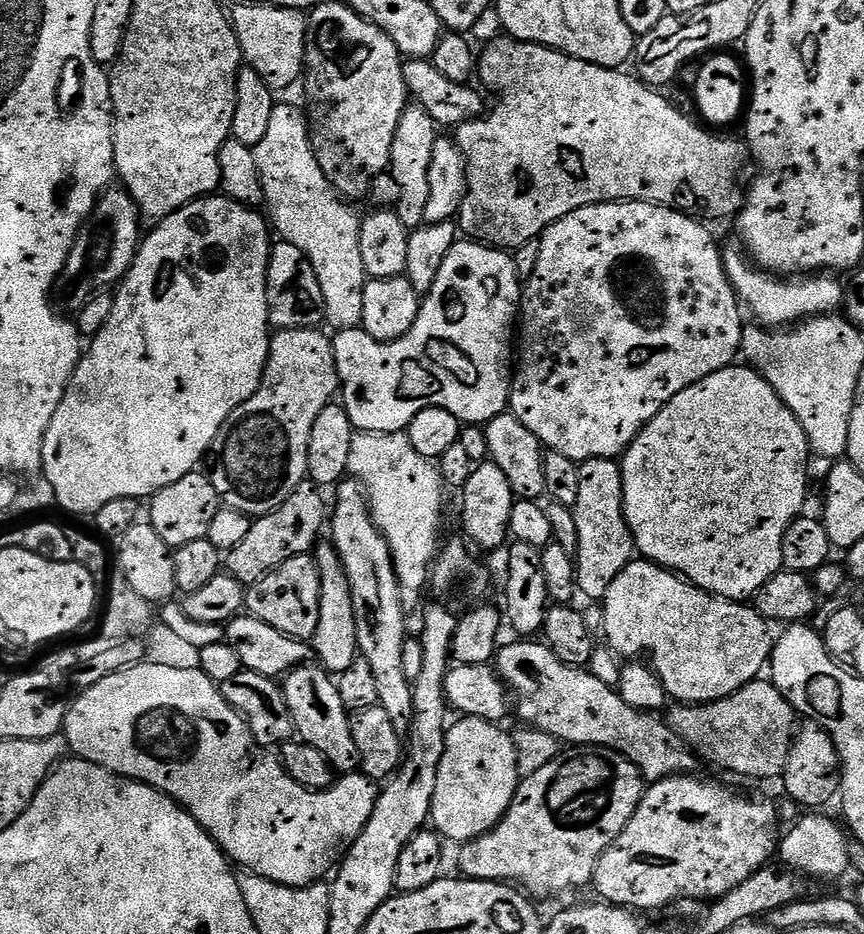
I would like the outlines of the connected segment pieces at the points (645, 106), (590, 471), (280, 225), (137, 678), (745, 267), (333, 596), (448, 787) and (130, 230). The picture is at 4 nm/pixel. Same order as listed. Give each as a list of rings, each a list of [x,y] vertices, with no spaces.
[[[503,38],[504,40],[496,40],[488,49],[483,53],[482,51],[478,56],[478,80],[485,84],[490,91],[496,92],[496,96],[500,101],[496,105],[491,105],[490,111],[481,116],[476,120],[468,120],[466,123],[459,125],[455,129],[454,139],[456,145],[460,148],[462,154],[464,155],[464,161],[468,167],[468,193],[466,198],[462,202],[460,207],[460,215],[458,217],[458,228],[461,233],[467,239],[477,243],[477,244],[487,244],[489,248],[498,248],[501,250],[515,250],[522,247],[526,242],[531,240],[539,240],[543,236],[544,231],[551,226],[551,224],[556,224],[562,218],[566,218],[574,210],[579,208],[585,208],[591,204],[614,204],[618,200],[641,200],[642,202],[650,202],[651,204],[664,204],[668,208],[679,208],[681,212],[686,212],[689,214],[695,214],[697,217],[703,218],[705,221],[713,222],[712,220],[724,220],[727,216],[735,217],[739,213],[740,209],[744,207],[744,197],[746,195],[746,176],[744,180],[744,167],[749,167],[750,164],[750,153],[748,150],[748,145],[743,139],[740,140],[723,140],[720,136],[715,136],[712,131],[707,127],[699,128],[694,121],[688,116],[683,116],[670,101],[664,96],[659,96],[657,89],[655,87],[649,86],[644,83],[643,80],[637,78],[635,75],[627,76],[627,71],[617,70],[614,68],[603,68],[597,64],[591,64],[585,60],[579,60],[573,56],[567,56],[565,52],[559,52],[553,48],[547,48],[545,44],[527,44],[525,40],[513,40],[511,38]]]
[[[594,458],[586,460],[580,464],[580,477],[578,478],[578,502],[572,507],[572,517],[574,518],[574,526],[578,526],[578,546],[574,554],[576,562],[576,586],[581,597],[585,596],[588,600],[603,601],[604,595],[610,590],[610,582],[614,582],[614,578],[618,578],[618,574],[622,574],[622,570],[626,570],[626,566],[632,563],[637,555],[636,543],[630,534],[630,526],[626,522],[626,514],[624,513],[624,490],[622,484],[622,470],[620,469],[620,460],[607,460],[606,458]]]
[[[277,103],[270,117],[270,130],[266,130],[254,151],[271,227],[280,231],[279,239],[283,243],[298,246],[298,250],[310,258],[310,266],[314,266],[314,274],[318,274],[318,286],[322,286],[327,327],[332,330],[361,327],[362,290],[366,283],[360,245],[362,216],[337,194],[326,174],[322,174],[322,166],[318,166],[312,149],[305,109]]]
[[[141,662],[135,664],[133,668],[123,668],[98,682],[94,682],[94,686],[83,689],[79,694],[81,696],[72,705],[67,705],[64,713],[64,731],[62,734],[68,740],[69,749],[77,757],[94,762],[119,776],[148,784],[152,788],[157,788],[159,792],[164,792],[171,800],[176,800],[211,834],[212,841],[224,851],[225,856],[233,865],[239,866],[241,864],[239,866],[241,869],[257,872],[262,878],[270,878],[274,882],[285,884],[291,888],[309,888],[311,884],[323,881],[324,875],[328,871],[331,873],[341,863],[342,857],[351,848],[352,843],[362,834],[366,822],[370,822],[370,814],[374,814],[374,806],[378,802],[381,789],[378,787],[377,781],[371,780],[369,776],[344,774],[337,779],[331,788],[327,788],[324,792],[315,792],[309,788],[304,788],[298,782],[294,782],[294,778],[290,778],[290,774],[284,768],[283,763],[277,757],[275,760],[272,754],[260,754],[264,756],[258,757],[252,764],[252,751],[257,751],[258,745],[252,738],[251,730],[248,729],[247,720],[232,709],[230,702],[226,702],[223,691],[199,668],[174,670],[173,667]]]
[[[739,243],[723,249],[724,269],[732,289],[745,309],[753,312],[764,326],[792,326],[817,316],[835,313],[845,303],[846,288],[843,283],[831,280],[828,274],[812,274],[807,278],[775,278],[761,270],[746,255]]]
[[[328,542],[317,545],[314,559],[319,566],[319,576],[322,582],[322,599],[319,602],[318,630],[312,639],[312,648],[320,658],[319,663],[332,674],[345,672],[358,658],[357,646],[357,620],[354,614],[352,591],[349,588],[349,580],[345,574],[345,568],[341,564],[341,558],[336,548]]]
[[[465,716],[457,721],[457,724],[455,721],[449,727],[446,734],[446,746],[442,754],[442,762],[438,766],[438,786],[434,790],[430,824],[445,841],[467,842],[487,834],[508,813],[508,807],[512,805],[516,790],[520,787],[522,773],[518,766],[516,741],[509,733],[507,736],[500,729],[499,723],[479,720],[477,716]]]
[[[112,186],[100,193],[96,208],[84,221],[84,226],[76,236],[66,260],[66,266],[61,270],[60,279],[56,282],[54,300],[65,313],[79,314],[82,306],[90,302],[90,298],[119,285],[127,276],[132,269],[136,251],[140,248],[140,224],[142,225],[140,211],[127,188]]]

